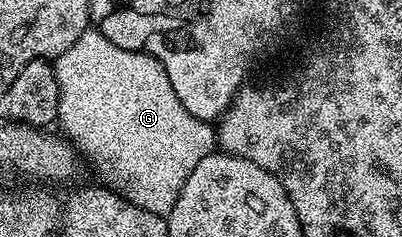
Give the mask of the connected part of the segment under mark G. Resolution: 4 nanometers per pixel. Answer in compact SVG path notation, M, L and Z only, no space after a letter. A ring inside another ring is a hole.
M95 28L84 30L82 36L78 36L78 40L74 40L74 44L70 48L66 48L66 52L62 52L56 57L54 65L58 80L58 92L60 93L58 126L64 137L76 147L79 157L83 161L85 158L96 169L97 176L101 178L97 179L107 189L115 190L116 193L122 195L128 202L133 202L138 208L146 208L146 212L168 215L174 208L180 190L186 184L186 179L190 177L190 172L194 172L198 160L206 160L206 156L210 156L217 149L218 143L213 123L198 120L198 116L190 116L190 112L186 112L186 104L182 104L182 100L178 100L178 92L174 92L174 84L170 84L170 76L166 76L166 68L157 58L145 54L142 50L118 48L118 44L110 44L110 40L106 40L106 36L102 36Z

